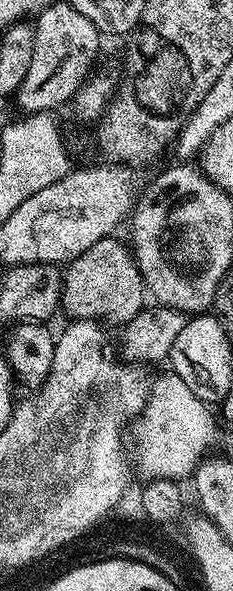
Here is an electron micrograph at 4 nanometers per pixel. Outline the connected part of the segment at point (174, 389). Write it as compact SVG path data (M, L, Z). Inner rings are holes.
M165 370L165 375L160 375L151 380L148 400L143 411L135 420L136 427L136 455L134 451L134 467L144 474L145 480L173 479L184 481L195 472L196 464L209 454L208 451L216 441L216 421L212 417L213 408L203 403L172 370Z

